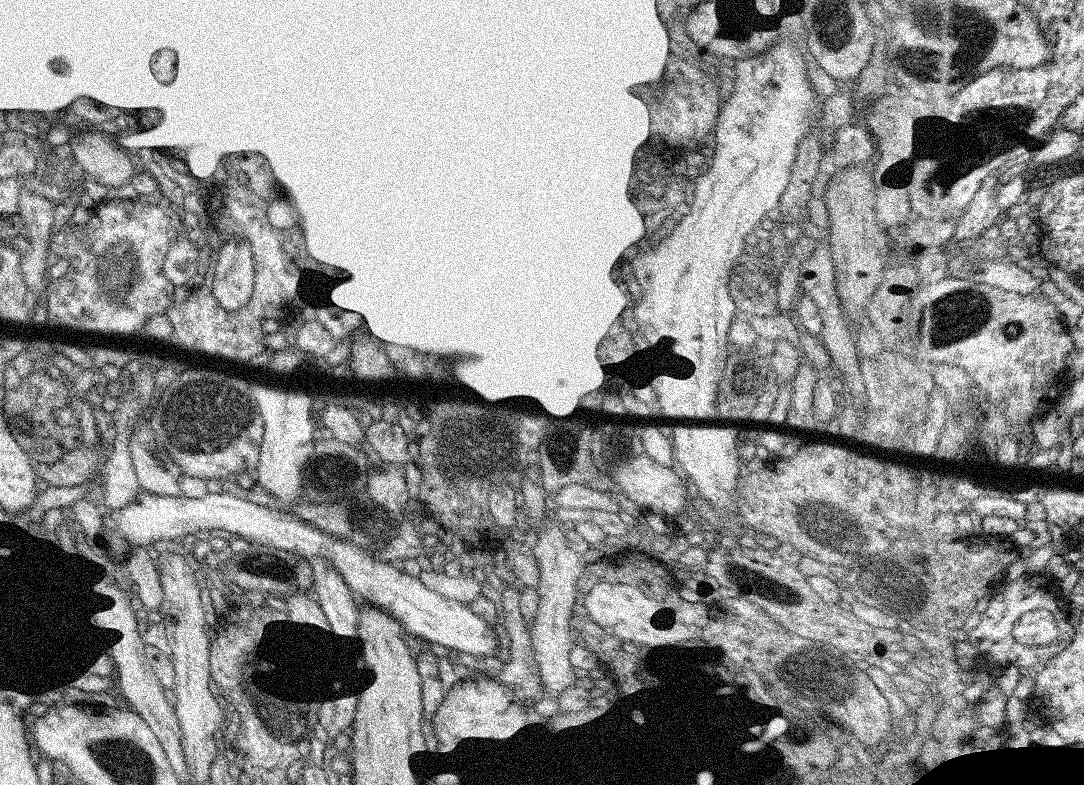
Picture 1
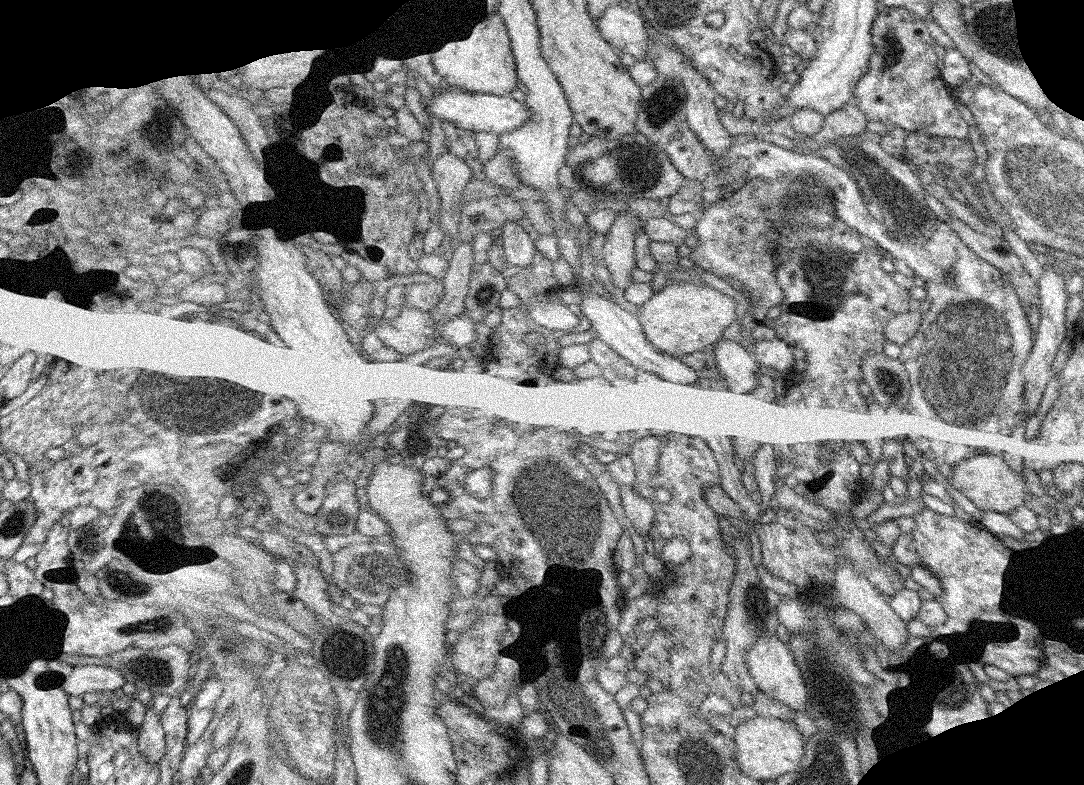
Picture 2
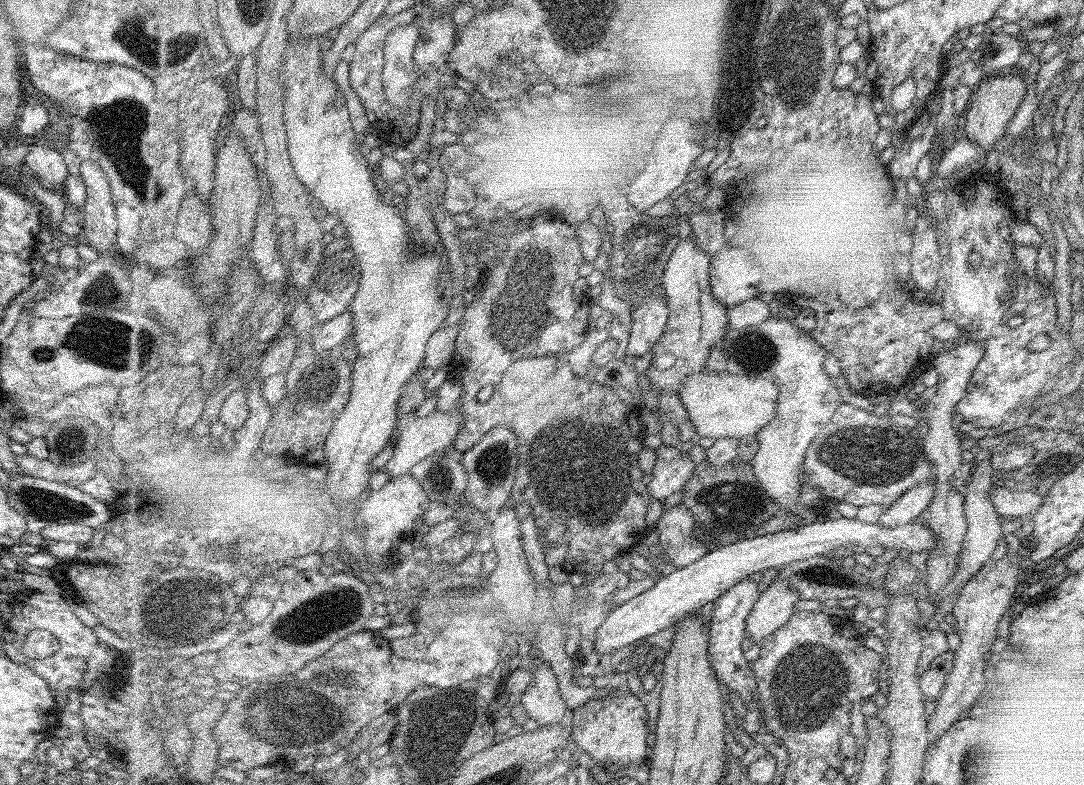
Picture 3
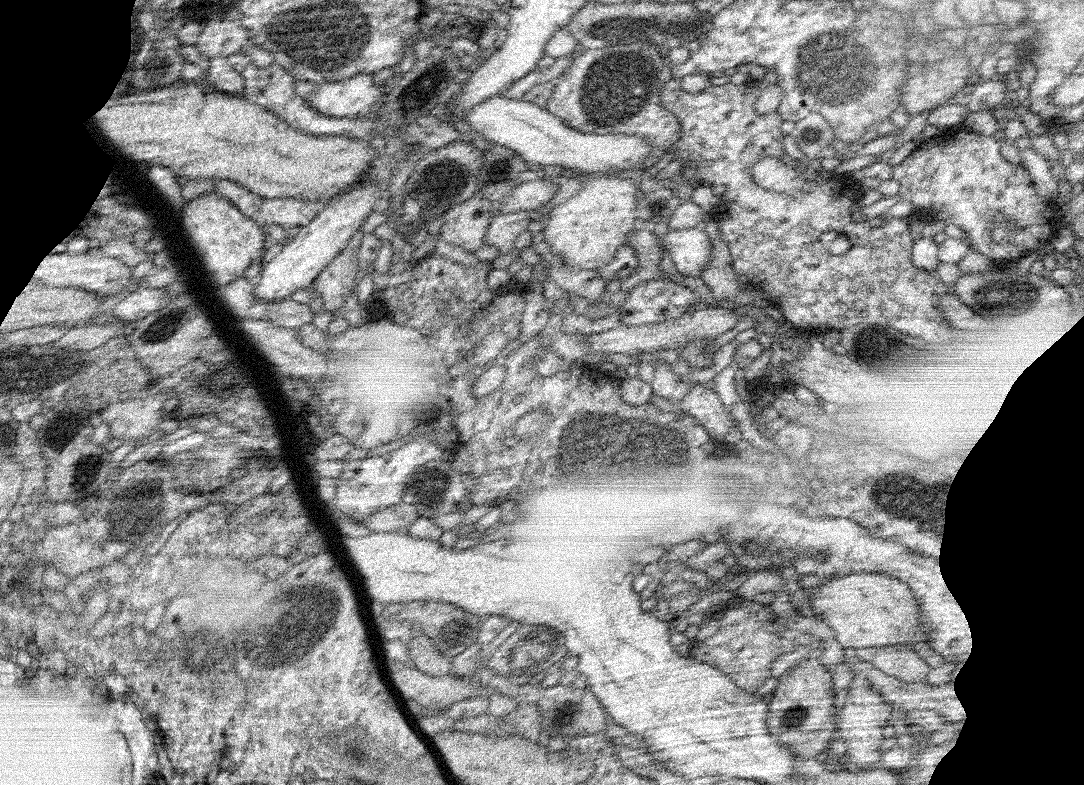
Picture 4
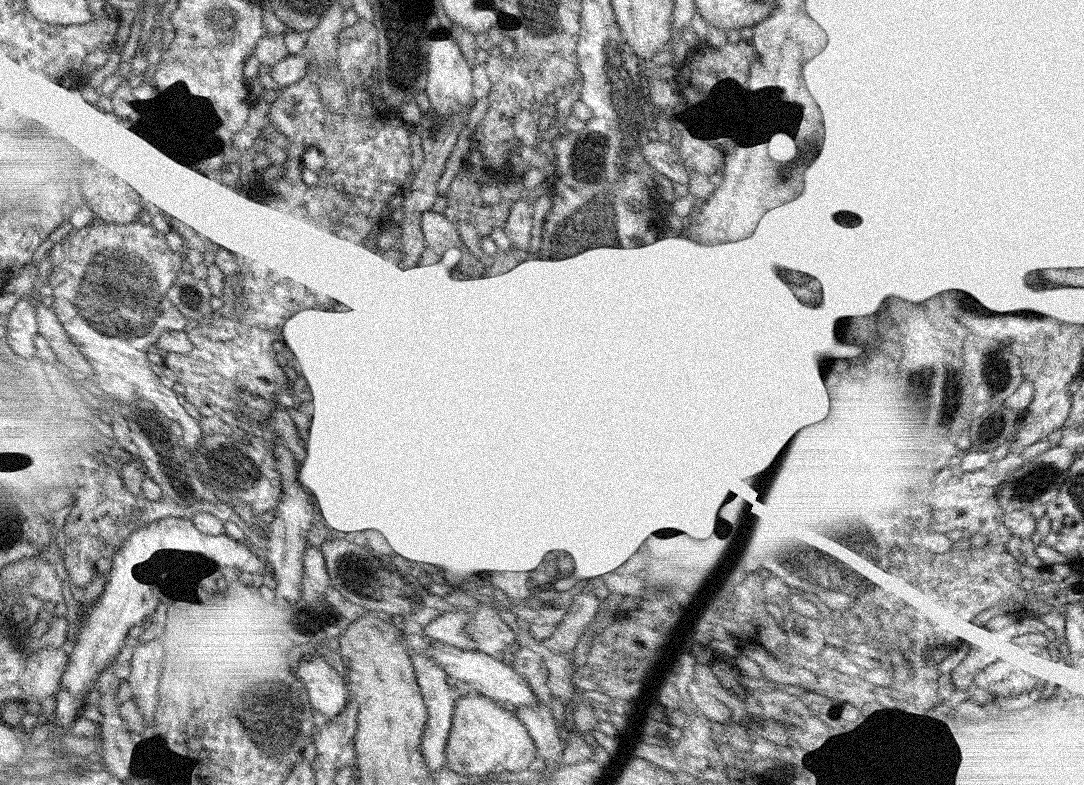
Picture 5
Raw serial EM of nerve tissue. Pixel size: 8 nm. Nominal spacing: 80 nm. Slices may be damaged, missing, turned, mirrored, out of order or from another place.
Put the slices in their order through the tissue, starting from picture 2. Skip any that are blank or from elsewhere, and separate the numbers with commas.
2, 5, 4, 1, 3

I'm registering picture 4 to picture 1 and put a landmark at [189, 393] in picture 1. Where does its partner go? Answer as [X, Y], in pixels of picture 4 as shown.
[653, 77]

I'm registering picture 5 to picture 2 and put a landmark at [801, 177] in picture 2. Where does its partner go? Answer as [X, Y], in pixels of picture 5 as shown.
[230, 487]

